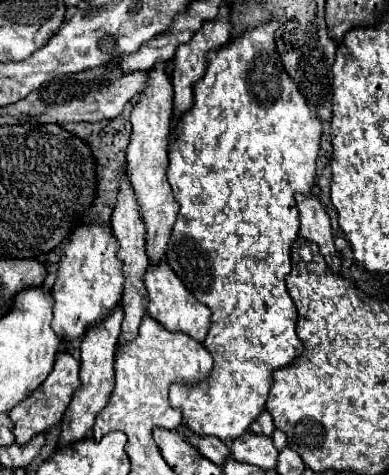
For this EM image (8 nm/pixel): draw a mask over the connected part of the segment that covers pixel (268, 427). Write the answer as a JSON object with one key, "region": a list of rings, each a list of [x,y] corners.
{"region":[[[261,412],[259,418],[255,420],[255,424],[251,424],[249,430],[255,432],[255,434],[267,434],[267,436],[271,436],[273,430],[275,430],[275,426],[273,426],[273,418],[271,418],[267,412]]]}

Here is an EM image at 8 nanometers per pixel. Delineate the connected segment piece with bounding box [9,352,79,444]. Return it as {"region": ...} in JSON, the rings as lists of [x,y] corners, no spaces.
{"region":[[[59,352],[55,358],[55,368],[49,374],[49,378],[21,404],[17,404],[9,416],[15,422],[13,434],[15,434],[15,442],[17,444],[27,444],[27,440],[31,440],[35,434],[45,432],[49,428],[53,428],[65,414],[73,392],[79,388],[79,362],[69,354],[69,352]]]}

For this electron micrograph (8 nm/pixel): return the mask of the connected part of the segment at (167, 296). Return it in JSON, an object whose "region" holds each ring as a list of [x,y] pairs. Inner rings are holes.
{"region":[[[159,262],[159,264],[151,264],[145,272],[145,288],[147,288],[147,296],[149,296],[149,304],[147,304],[147,312],[159,320],[161,326],[165,326],[167,330],[175,332],[185,332],[191,334],[191,338],[195,340],[205,340],[207,330],[211,326],[211,312],[207,310],[205,304],[201,304],[185,286],[183,282],[177,278],[177,274],[169,268],[167,262]]]}

